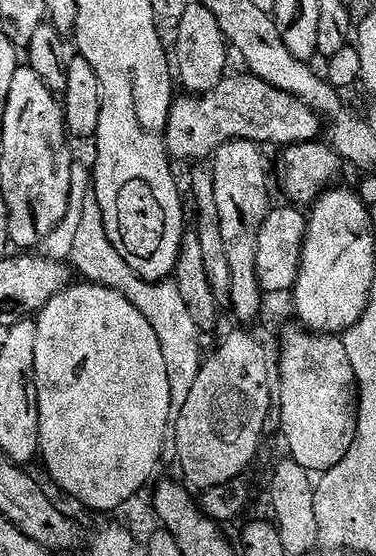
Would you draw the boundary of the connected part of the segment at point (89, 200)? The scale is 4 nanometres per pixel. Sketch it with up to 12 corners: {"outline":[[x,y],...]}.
{"outline":[[95,195],[70,257],[154,326],[173,409],[200,373],[201,330],[175,279],[143,280],[114,250]]}

